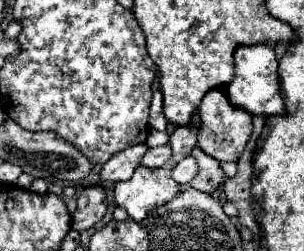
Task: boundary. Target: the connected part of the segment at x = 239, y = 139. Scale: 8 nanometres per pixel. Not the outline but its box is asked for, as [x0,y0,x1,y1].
[197,89,253,163]

